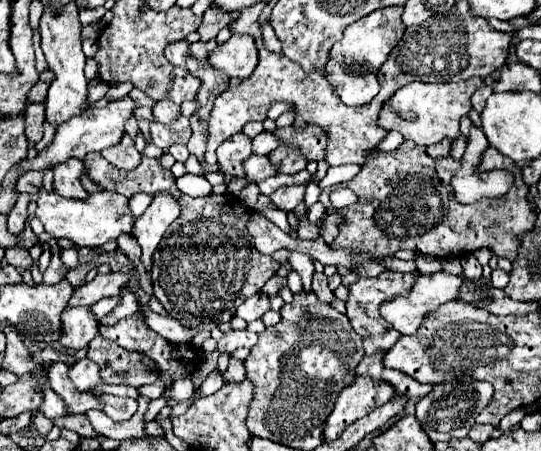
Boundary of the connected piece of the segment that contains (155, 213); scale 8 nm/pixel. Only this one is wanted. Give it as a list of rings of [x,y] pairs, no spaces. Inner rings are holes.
[[[155,194],[153,204],[145,210],[145,214],[133,226],[133,238],[141,246],[141,264],[145,272],[151,274],[151,258],[153,252],[163,238],[165,230],[179,216],[179,204],[171,194]]]

